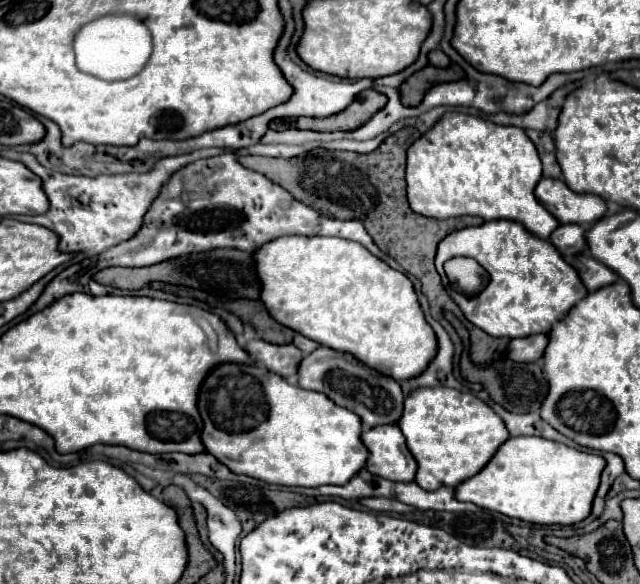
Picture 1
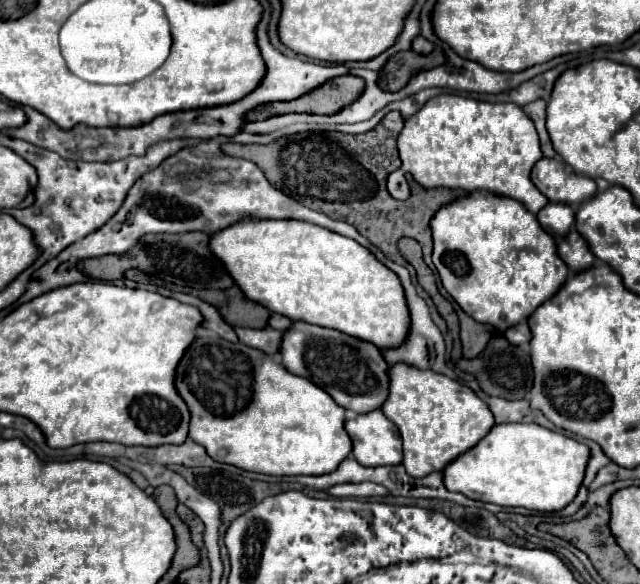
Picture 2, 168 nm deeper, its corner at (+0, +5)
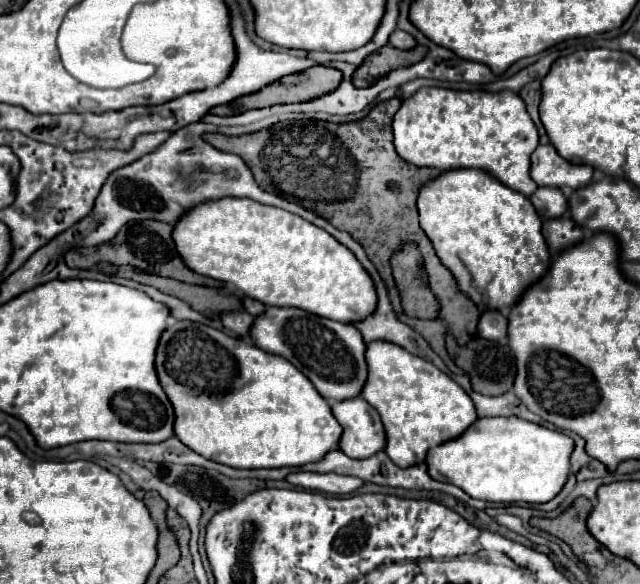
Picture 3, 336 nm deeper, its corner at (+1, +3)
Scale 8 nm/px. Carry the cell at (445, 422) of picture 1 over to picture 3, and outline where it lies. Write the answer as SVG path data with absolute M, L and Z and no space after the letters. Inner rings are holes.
M368 343L368 385L362 397L380 413L388 431L388 457L402 469L424 463L428 451L460 437L476 419L476 407L468 393L430 361L410 355L398 345Z

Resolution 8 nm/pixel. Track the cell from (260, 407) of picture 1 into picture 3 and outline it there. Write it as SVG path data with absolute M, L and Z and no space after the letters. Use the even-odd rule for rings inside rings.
M178 321L174 325L170 325L170 329L164 331L164 337L160 339L160 347L156 353L156 369L158 369L158 377L160 377L160 385L166 391L168 399L172 401L174 409L176 409L176 437L190 447L192 451L200 453L202 457L228 465L228 467L236 467L236 469L280 469L280 467L302 467L306 463L318 463L320 457L324 457L328 451L338 447L338 441L342 437L342 427L340 423L334 419L332 409L328 405L328 401L324 397L320 397L320 393L316 393L314 385L296 369L292 367L288 361L284 361L284 357L276 357L272 353L262 351L260 347L234 339L218 329L212 329L208 325L200 325L200 323L190 323L190 321Z

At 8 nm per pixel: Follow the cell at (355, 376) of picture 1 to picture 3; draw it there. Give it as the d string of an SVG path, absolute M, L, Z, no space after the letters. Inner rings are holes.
M268 307L264 315L256 317L256 325L252 325L252 339L260 349L288 359L330 403L360 397L368 381L366 341L354 325L328 321L300 309Z

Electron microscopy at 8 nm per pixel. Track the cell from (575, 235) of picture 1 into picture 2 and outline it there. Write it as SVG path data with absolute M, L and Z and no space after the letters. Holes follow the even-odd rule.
M547 203L539 213L537 219L541 227L551 235L565 235L575 223L573 207L561 207L557 203Z

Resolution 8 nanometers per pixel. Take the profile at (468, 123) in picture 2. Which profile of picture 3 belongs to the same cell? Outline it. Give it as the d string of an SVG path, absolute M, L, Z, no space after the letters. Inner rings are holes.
M422 87L402 103L394 115L394 147L396 153L414 167L434 167L442 173L454 169L482 169L502 185L530 197L538 185L530 179L530 155L538 147L538 131L526 111L524 101L512 91L454 91L444 87Z

